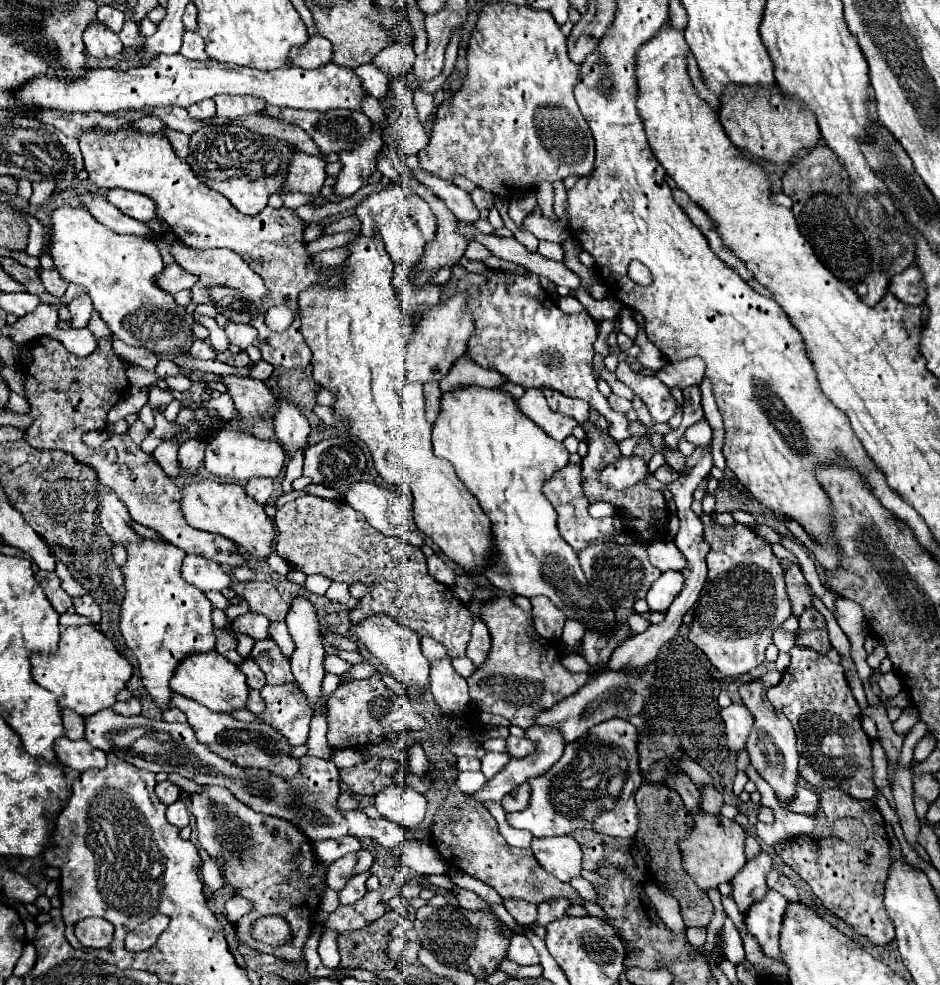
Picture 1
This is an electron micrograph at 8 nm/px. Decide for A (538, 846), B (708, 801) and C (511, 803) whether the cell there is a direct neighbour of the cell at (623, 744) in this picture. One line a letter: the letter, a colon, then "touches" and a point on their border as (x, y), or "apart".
A: touches (552, 836)
B: apart
C: touches (529, 800)

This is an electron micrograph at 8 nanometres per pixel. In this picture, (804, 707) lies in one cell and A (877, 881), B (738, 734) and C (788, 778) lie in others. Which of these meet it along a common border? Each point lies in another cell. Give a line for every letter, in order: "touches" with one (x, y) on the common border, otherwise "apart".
A: touches (842, 791)
B: apart
C: touches (788, 721)

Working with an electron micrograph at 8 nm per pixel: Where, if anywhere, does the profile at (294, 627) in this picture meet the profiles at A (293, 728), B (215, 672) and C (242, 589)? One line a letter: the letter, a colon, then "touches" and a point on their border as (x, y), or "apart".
A: touches (303, 696)
B: apart
C: touches (288, 612)

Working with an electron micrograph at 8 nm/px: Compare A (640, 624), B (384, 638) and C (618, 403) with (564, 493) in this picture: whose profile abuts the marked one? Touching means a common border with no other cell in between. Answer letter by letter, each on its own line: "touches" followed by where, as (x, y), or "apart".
A: apart
B: apart
C: apart

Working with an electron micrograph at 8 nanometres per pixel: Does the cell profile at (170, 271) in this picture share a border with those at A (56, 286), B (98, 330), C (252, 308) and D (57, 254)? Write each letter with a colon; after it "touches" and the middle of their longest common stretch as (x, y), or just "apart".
A: apart
B: apart
C: touches (189, 272)
D: touches (158, 286)

